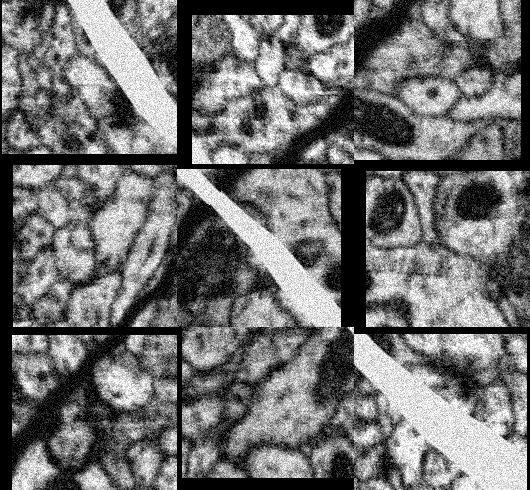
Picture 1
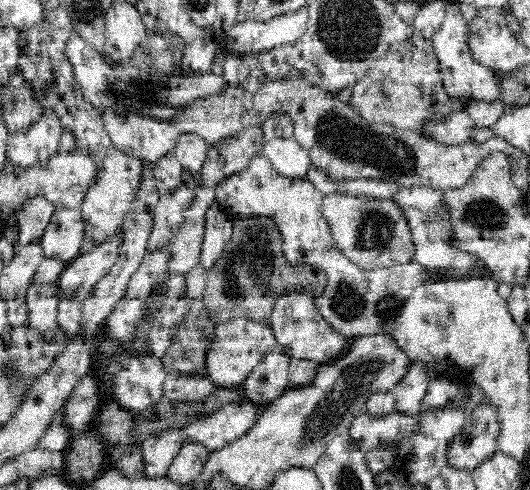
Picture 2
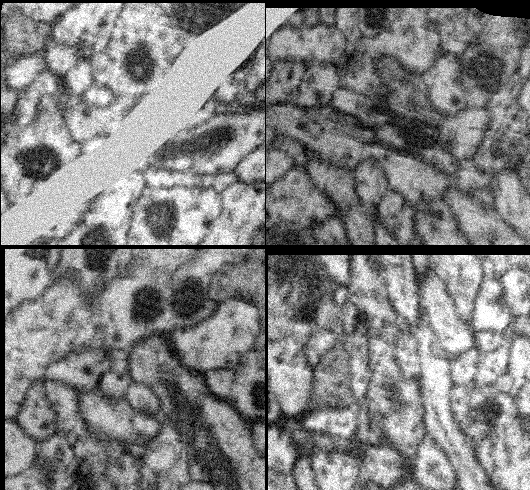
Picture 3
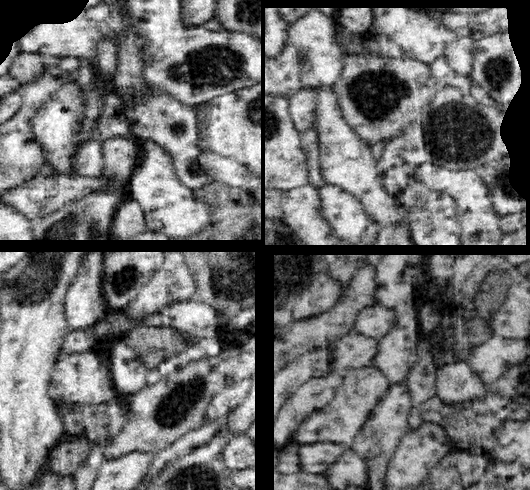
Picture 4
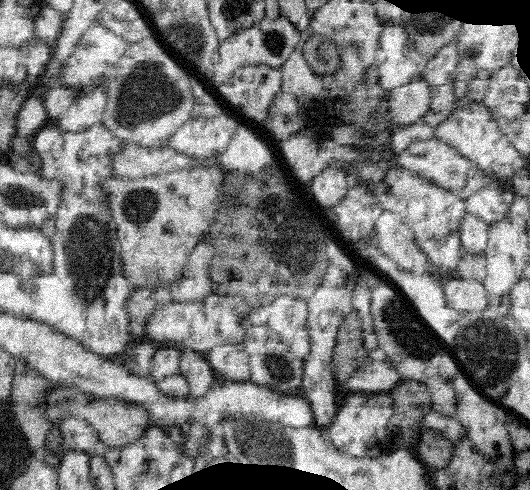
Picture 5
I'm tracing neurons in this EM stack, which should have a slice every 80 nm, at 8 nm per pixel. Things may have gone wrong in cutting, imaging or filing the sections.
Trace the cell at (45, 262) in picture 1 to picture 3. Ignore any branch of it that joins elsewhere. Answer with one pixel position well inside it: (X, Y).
(524, 367)

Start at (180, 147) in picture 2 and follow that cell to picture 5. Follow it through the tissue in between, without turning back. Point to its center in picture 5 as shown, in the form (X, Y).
(330, 186)

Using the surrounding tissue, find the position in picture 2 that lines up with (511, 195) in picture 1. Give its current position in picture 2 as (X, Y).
(507, 209)

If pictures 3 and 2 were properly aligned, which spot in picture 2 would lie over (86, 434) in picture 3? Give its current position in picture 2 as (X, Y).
(421, 453)

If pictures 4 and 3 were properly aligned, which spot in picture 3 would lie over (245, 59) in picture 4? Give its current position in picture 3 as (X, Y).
(101, 214)

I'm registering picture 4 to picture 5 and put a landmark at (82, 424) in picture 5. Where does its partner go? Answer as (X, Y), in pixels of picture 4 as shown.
(50, 89)

